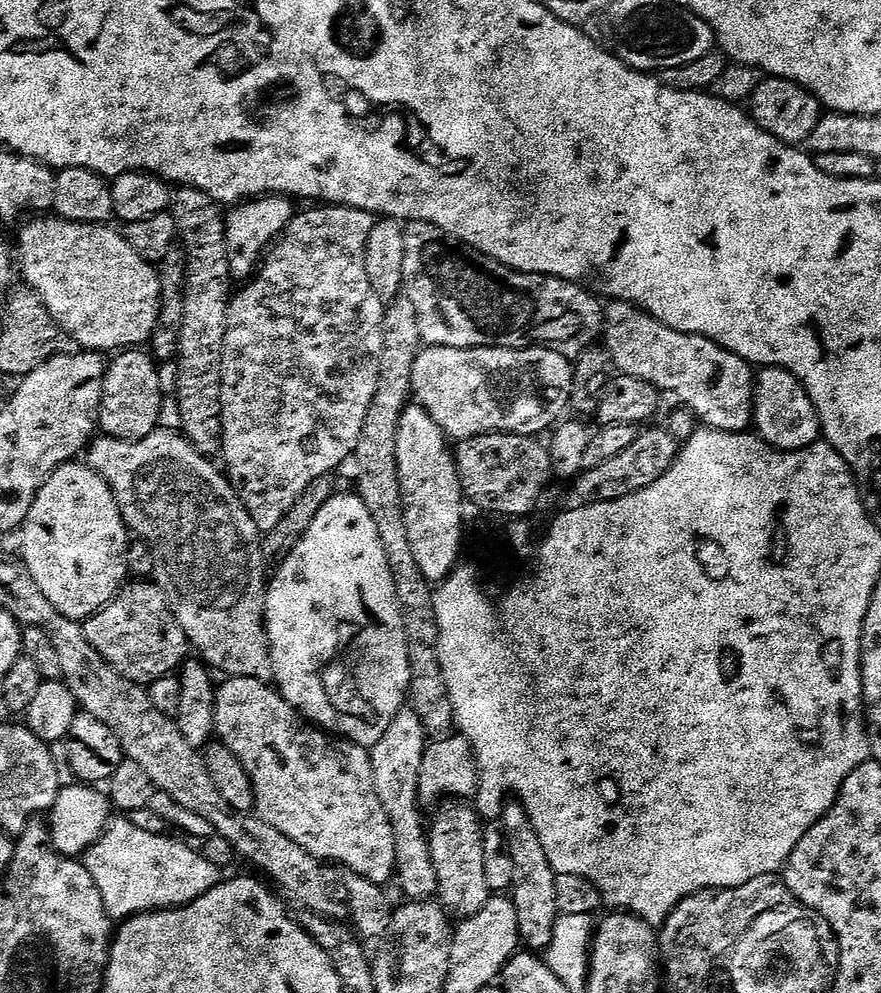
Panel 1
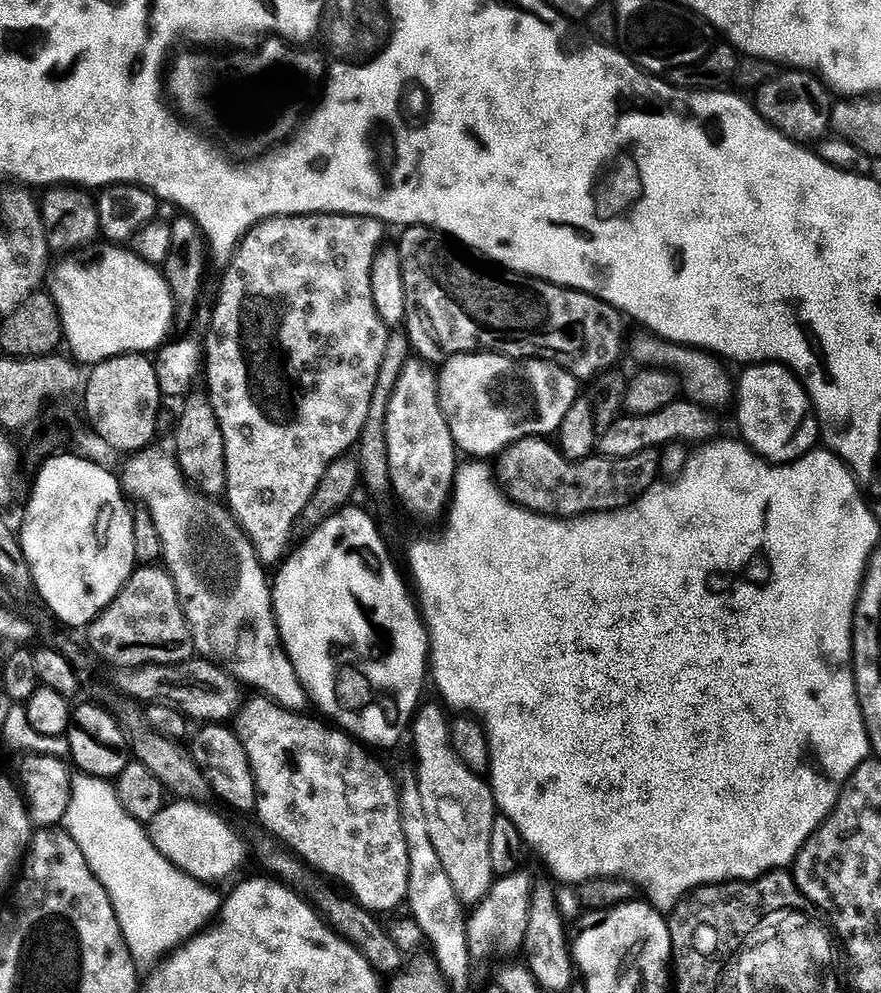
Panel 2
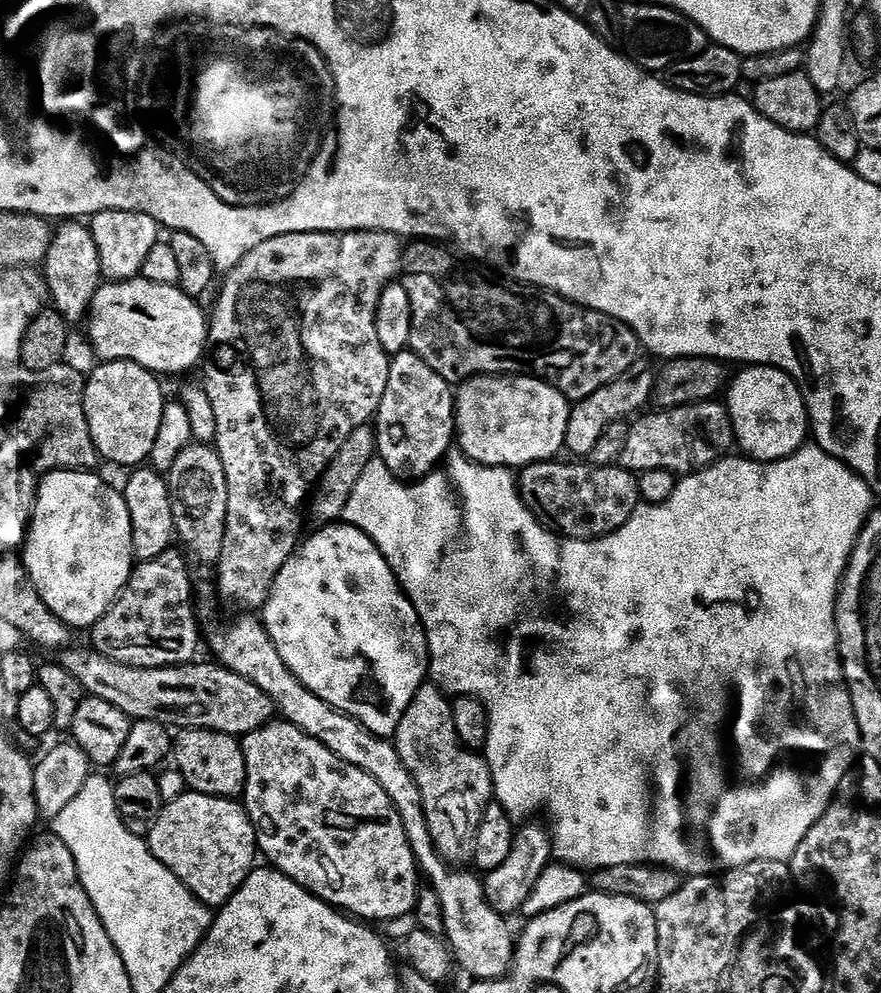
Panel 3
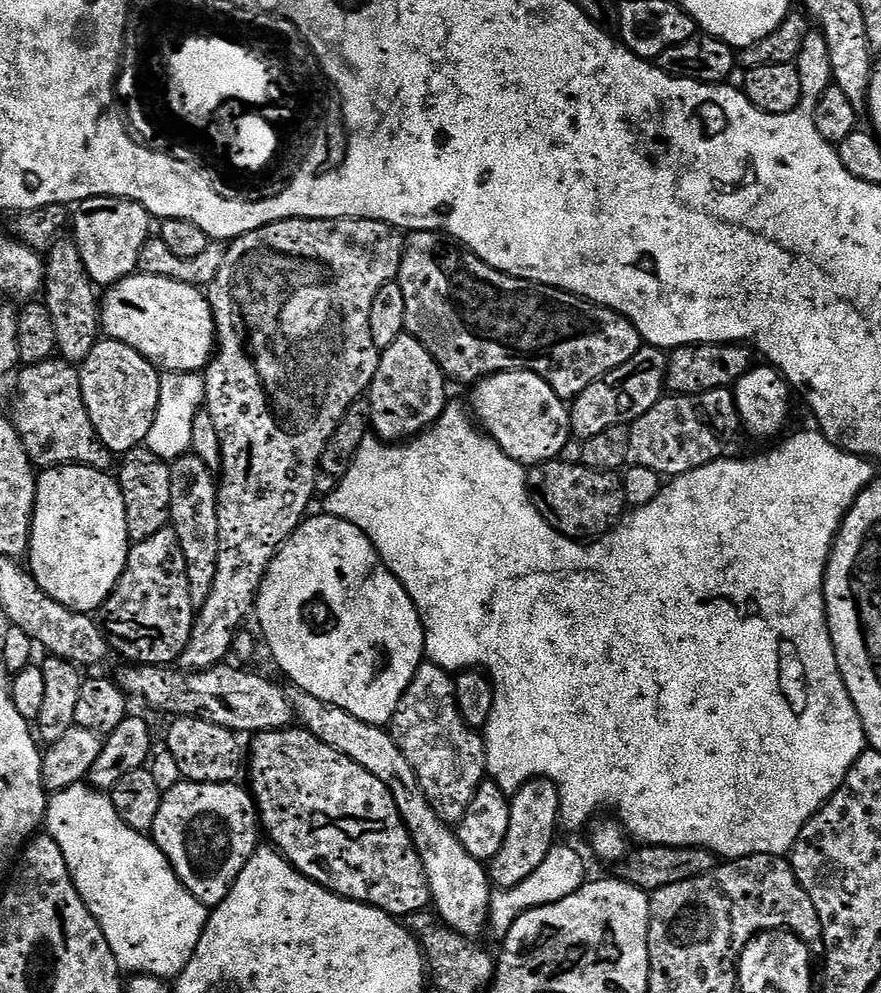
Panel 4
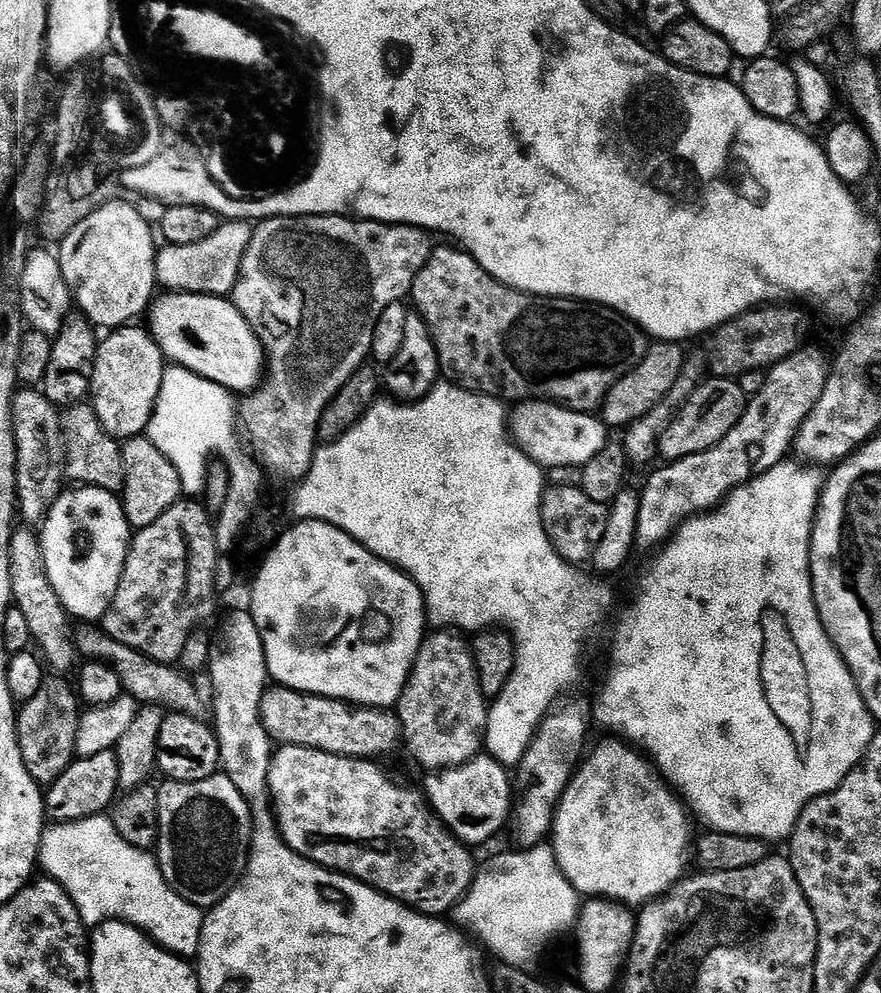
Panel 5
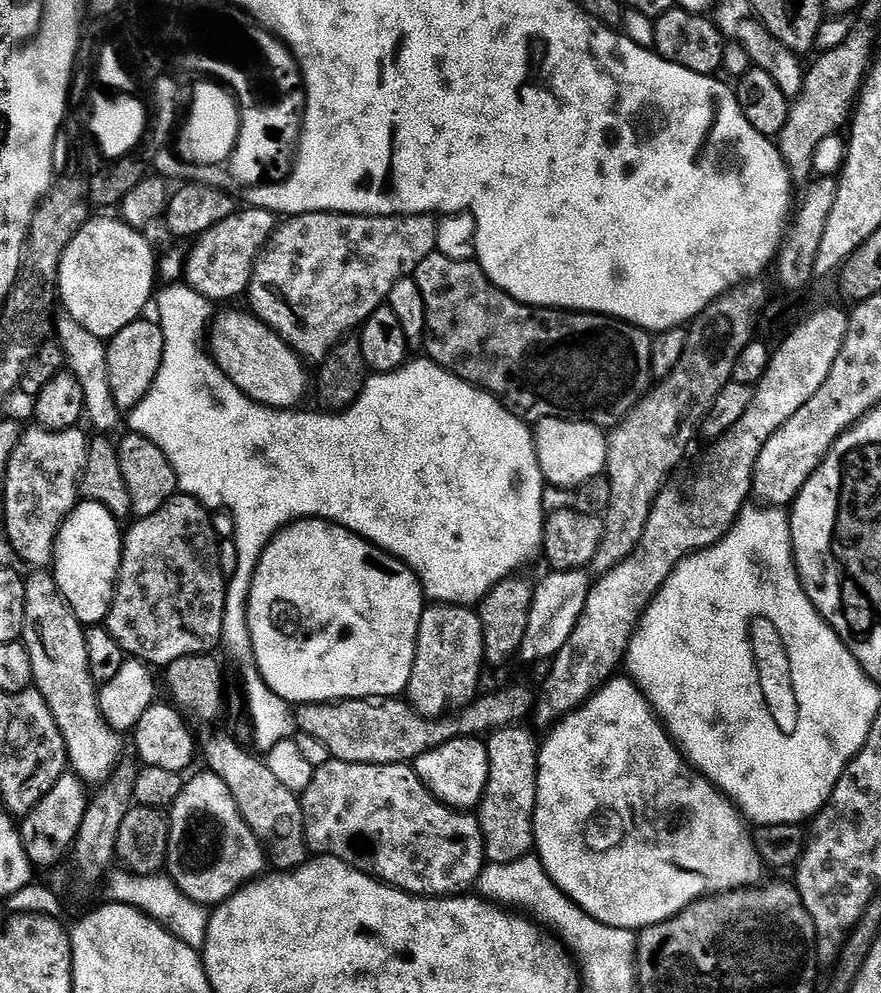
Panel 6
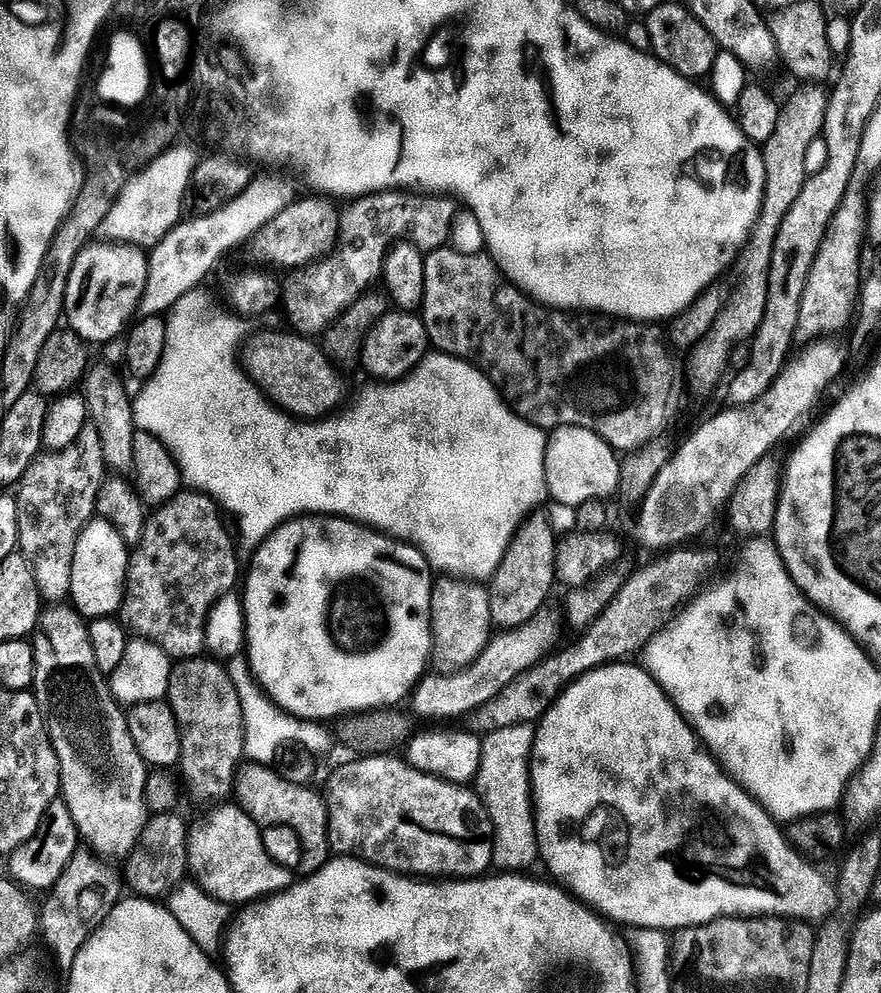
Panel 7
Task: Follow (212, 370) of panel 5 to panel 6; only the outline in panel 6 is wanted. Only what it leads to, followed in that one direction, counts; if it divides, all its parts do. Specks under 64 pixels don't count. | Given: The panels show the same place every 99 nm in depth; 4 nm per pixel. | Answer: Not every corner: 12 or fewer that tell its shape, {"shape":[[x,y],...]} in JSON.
{"shape":[[217,315],[210,355],[251,400],[292,410],[305,361],[255,315]]}

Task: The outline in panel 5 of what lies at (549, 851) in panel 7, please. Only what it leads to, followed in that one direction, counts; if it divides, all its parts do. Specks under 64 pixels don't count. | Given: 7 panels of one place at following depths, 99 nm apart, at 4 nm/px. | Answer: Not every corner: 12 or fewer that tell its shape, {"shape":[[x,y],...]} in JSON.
{"shape":[[620,738],[583,757],[550,847],[588,898],[679,884],[693,817]]}

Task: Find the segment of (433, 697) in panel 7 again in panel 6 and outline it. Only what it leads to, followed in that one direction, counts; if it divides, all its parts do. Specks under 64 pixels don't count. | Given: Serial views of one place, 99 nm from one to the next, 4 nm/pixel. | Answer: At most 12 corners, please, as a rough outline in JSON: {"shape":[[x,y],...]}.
{"shape":[[549,571],[536,584],[519,659],[551,661],[582,618],[594,580]]}

